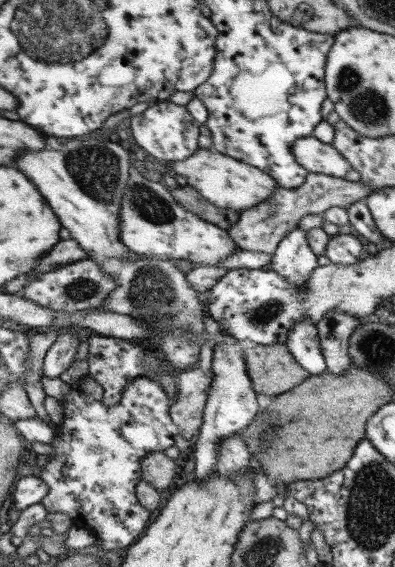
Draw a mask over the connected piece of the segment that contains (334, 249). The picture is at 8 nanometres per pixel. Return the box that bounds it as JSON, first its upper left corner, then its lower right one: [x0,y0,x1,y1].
[324,234,368,266]

